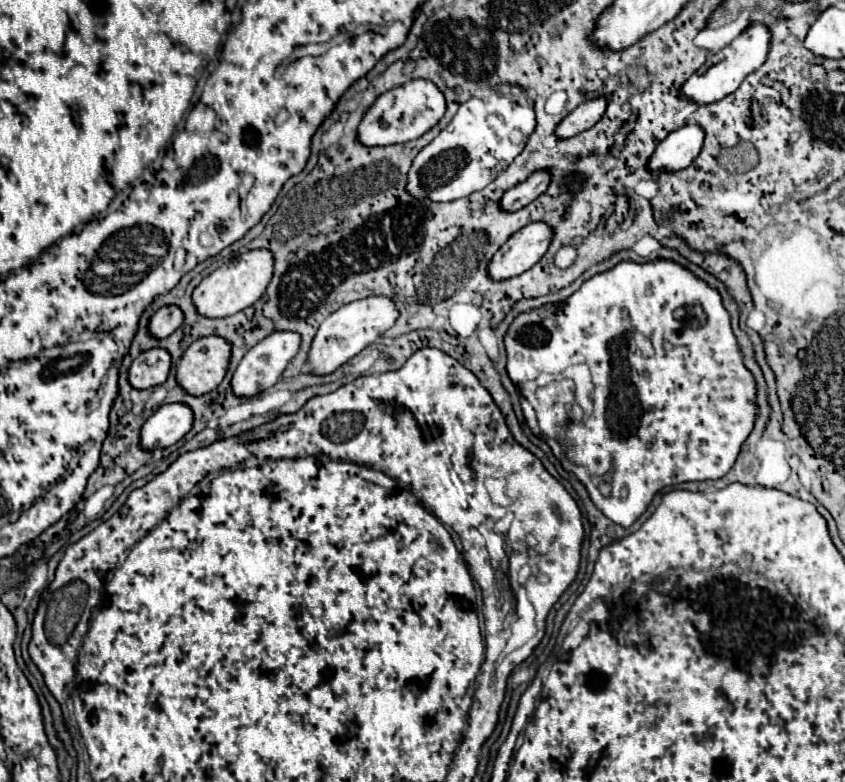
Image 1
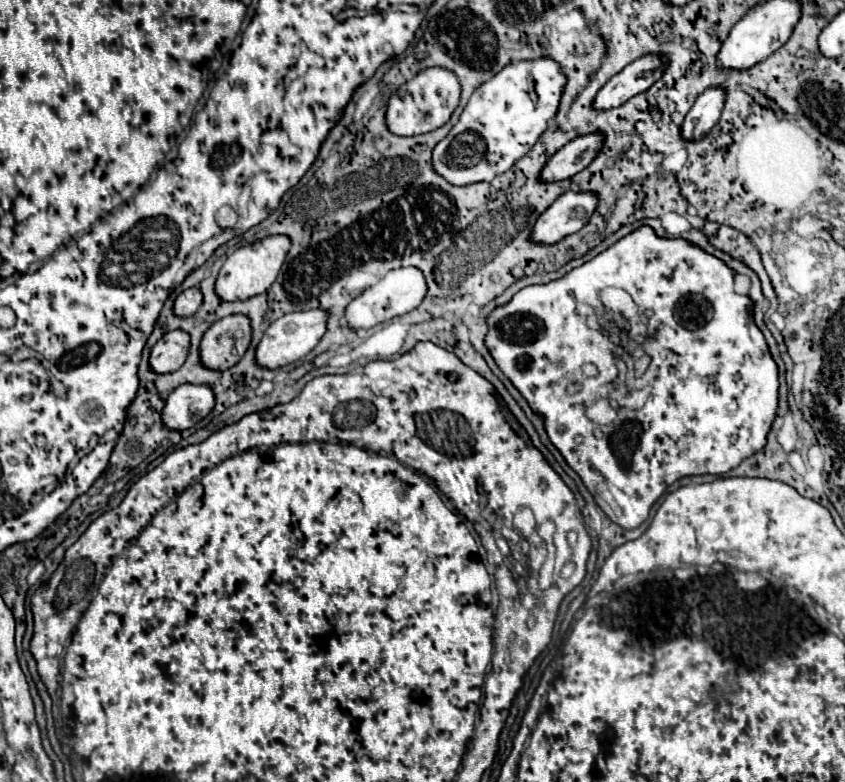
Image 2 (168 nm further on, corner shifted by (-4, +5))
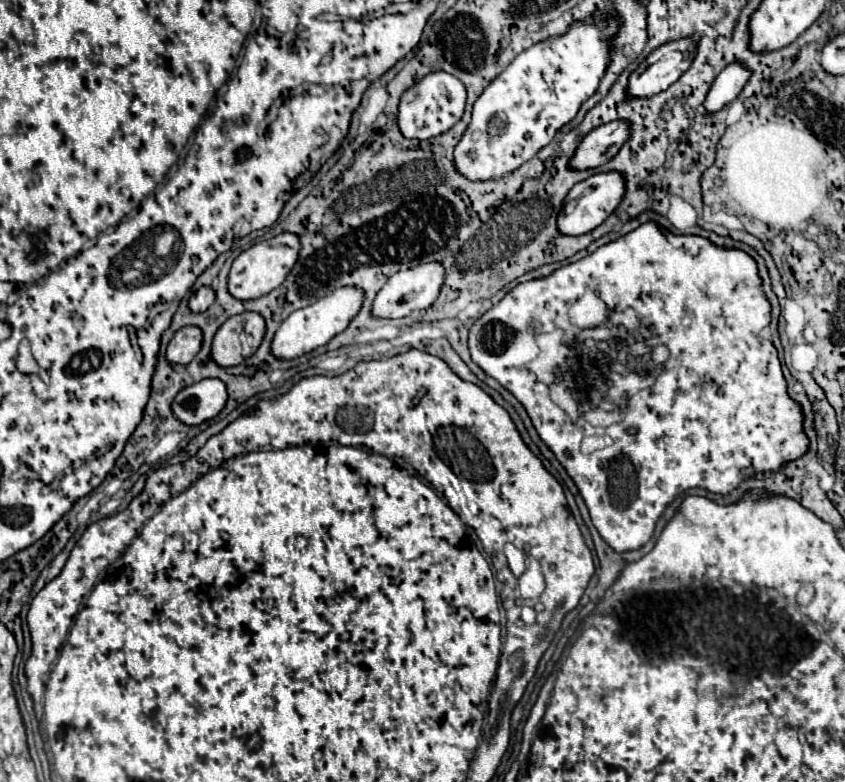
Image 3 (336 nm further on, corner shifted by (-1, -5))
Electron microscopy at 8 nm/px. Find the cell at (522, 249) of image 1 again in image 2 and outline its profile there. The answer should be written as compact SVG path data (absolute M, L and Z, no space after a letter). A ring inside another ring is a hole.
M566 191L540 215L540 219L534 225L532 239L546 245L558 243L566 235L580 231L590 221L596 207L596 193Z

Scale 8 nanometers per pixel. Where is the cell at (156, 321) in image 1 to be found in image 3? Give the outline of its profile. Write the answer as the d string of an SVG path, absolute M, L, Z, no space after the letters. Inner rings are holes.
M201 287L199 291L195 291L189 299L189 309L193 313L201 313L207 311L207 307L215 301L215 293L211 291L211 287Z

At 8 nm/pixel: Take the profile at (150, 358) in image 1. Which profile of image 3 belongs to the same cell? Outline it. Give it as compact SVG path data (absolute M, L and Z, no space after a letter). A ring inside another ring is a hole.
M181 327L167 345L167 361L171 365L187 365L201 347L201 331L197 327Z

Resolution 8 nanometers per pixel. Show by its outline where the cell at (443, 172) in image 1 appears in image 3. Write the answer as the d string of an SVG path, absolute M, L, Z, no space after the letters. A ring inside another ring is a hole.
M597 11L595 17L573 23L567 35L523 51L475 101L471 123L455 145L455 169L469 181L493 181L513 173L543 149L557 129L577 115L581 103L597 91L609 63L609 39L615 29L617 19Z

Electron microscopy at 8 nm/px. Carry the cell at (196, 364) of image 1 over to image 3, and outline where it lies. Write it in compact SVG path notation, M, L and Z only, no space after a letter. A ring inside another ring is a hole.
M241 313L227 319L213 337L211 359L219 367L235 367L245 361L245 351L257 351L263 339L263 317Z

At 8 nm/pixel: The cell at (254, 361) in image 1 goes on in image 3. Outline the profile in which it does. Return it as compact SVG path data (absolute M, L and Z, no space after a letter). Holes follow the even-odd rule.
M341 287L339 291L333 291L331 295L315 301L313 305L291 313L281 323L281 327L277 329L277 333L273 337L273 343L271 343L271 353L277 359L287 361L287 359L297 359L297 357L301 357L305 353L311 353L317 347L327 345L337 333L341 333L349 325L349 321L357 315L361 303L363 303L363 293L359 289Z

